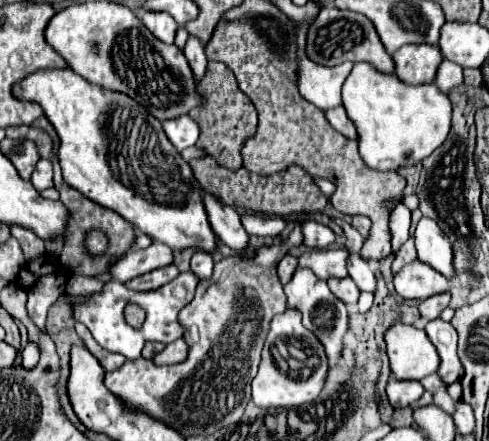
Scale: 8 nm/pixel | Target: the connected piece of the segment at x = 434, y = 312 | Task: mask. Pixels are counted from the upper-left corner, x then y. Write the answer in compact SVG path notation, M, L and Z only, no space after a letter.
M436 294L432 298L426 298L418 304L420 316L426 320L434 320L440 316L440 312L448 306L448 294Z

